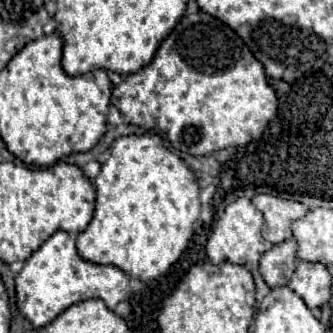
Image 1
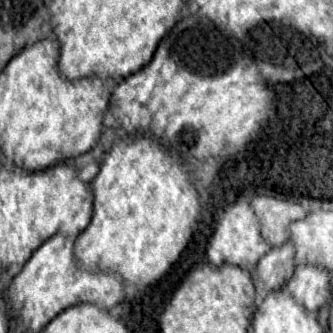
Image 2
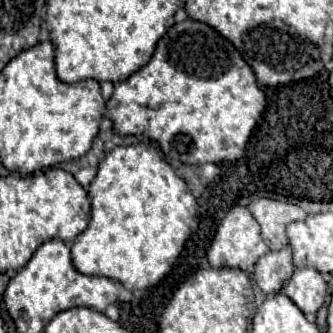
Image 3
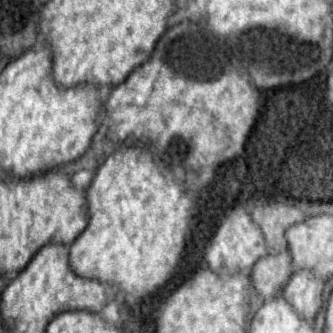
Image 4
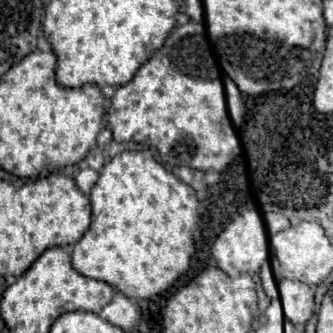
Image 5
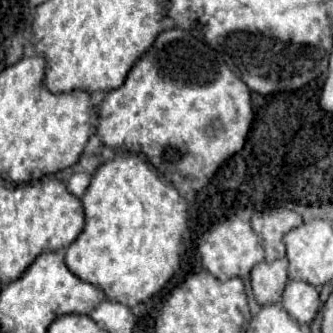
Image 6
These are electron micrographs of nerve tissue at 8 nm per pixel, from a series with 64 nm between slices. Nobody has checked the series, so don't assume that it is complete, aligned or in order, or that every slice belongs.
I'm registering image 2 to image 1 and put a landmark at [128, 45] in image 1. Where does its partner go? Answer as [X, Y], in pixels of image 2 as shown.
[128, 45]

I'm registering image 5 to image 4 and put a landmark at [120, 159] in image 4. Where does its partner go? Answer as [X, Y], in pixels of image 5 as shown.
[127, 157]

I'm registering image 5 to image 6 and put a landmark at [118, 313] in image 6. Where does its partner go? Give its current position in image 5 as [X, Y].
[125, 311]

